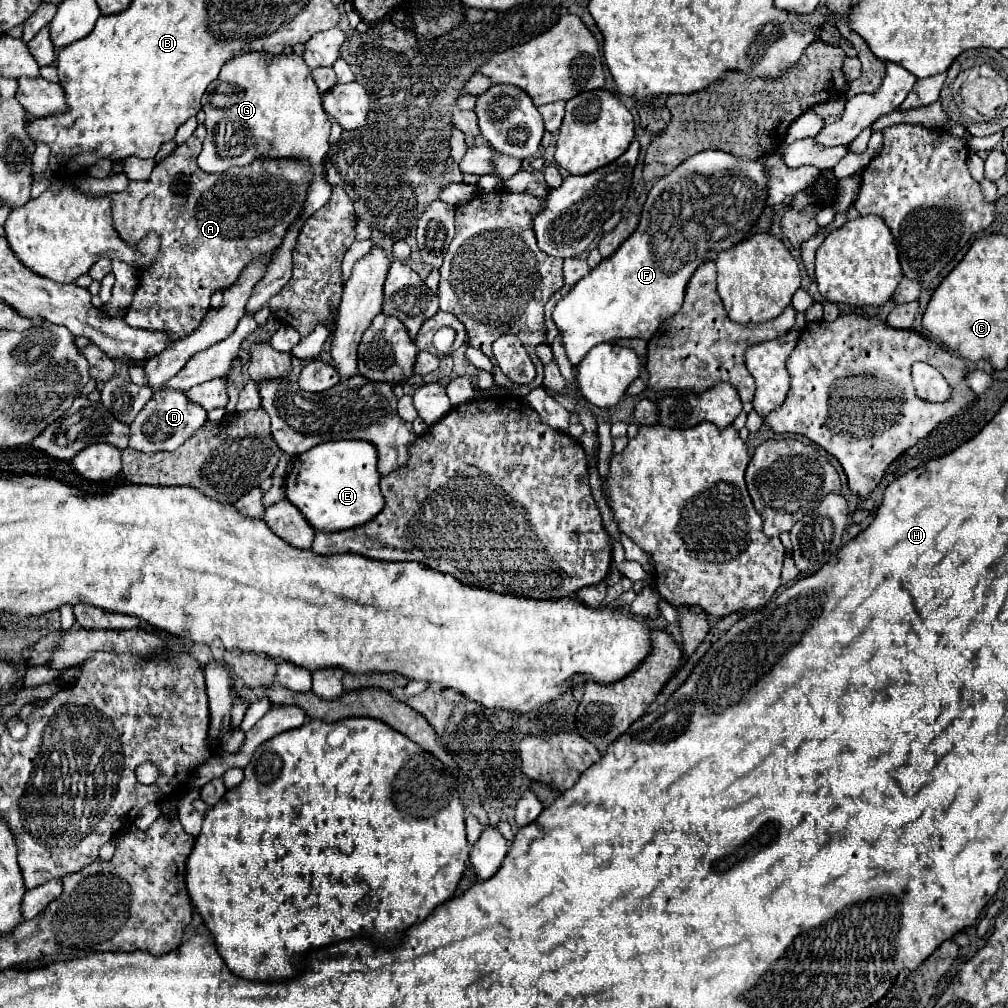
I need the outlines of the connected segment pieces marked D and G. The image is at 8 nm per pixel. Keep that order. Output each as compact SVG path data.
M174 389L156 391L154 397L144 405L144 409L132 421L128 447L144 453L174 451L204 423L206 423L206 411L200 405L190 403L182 391L174 391Z
M246 53L234 57L206 89L202 105L206 113L206 139L198 157L202 171L222 173L234 165L244 167L260 155L310 159L314 181L308 189L308 199L300 215L310 217L328 203L332 187L322 175L322 163L328 151L330 121L312 81L312 69L300 55Z

